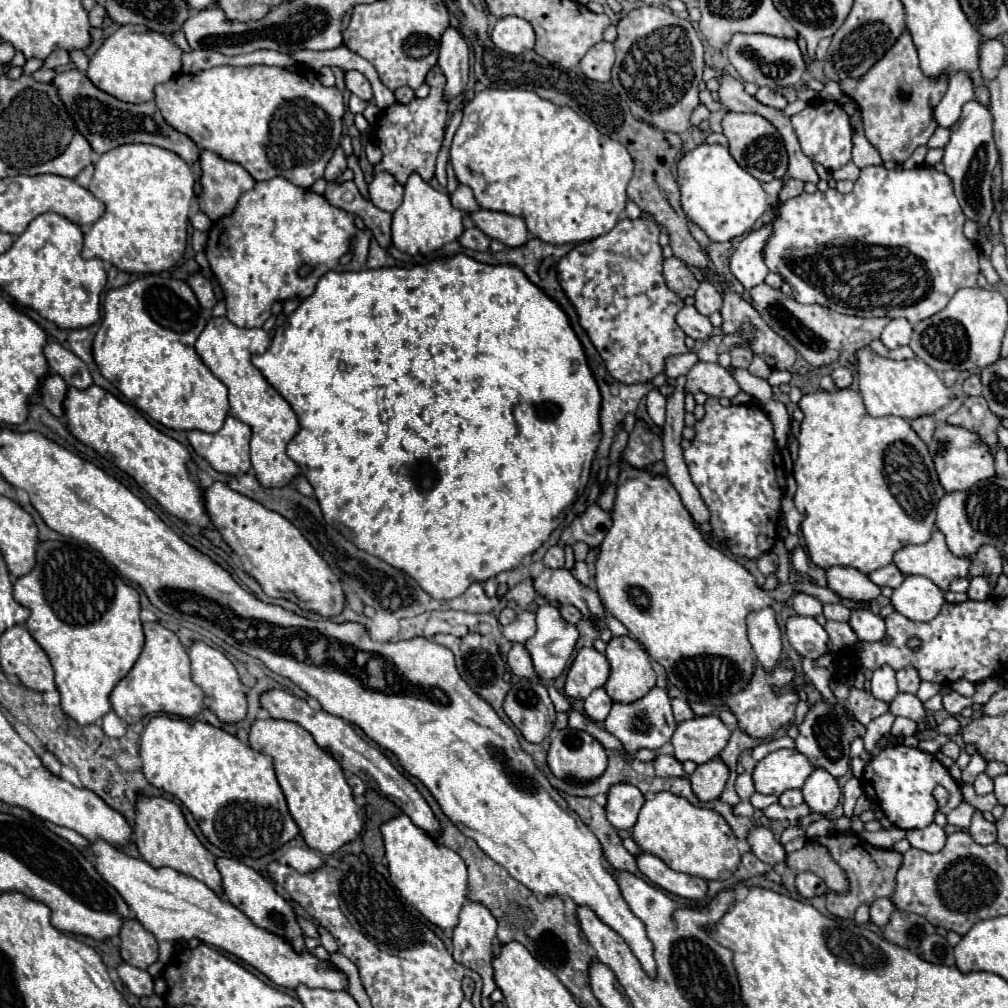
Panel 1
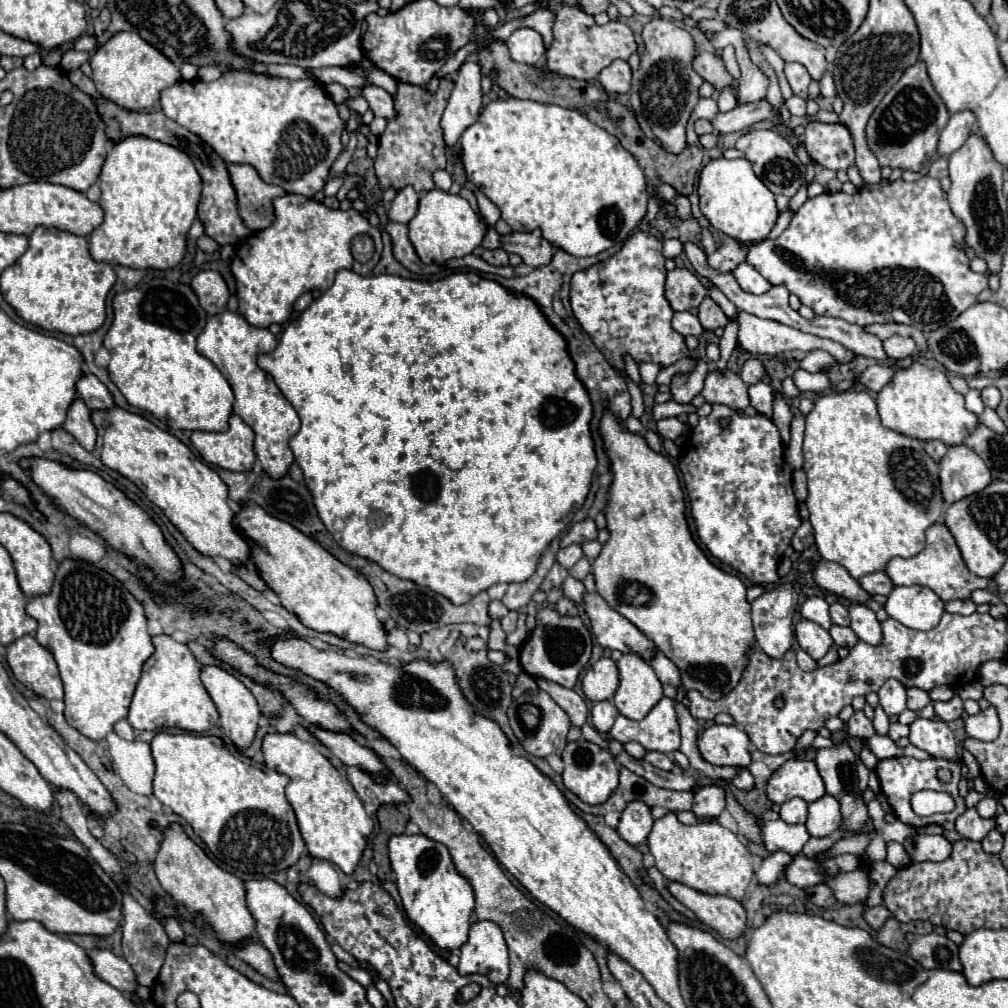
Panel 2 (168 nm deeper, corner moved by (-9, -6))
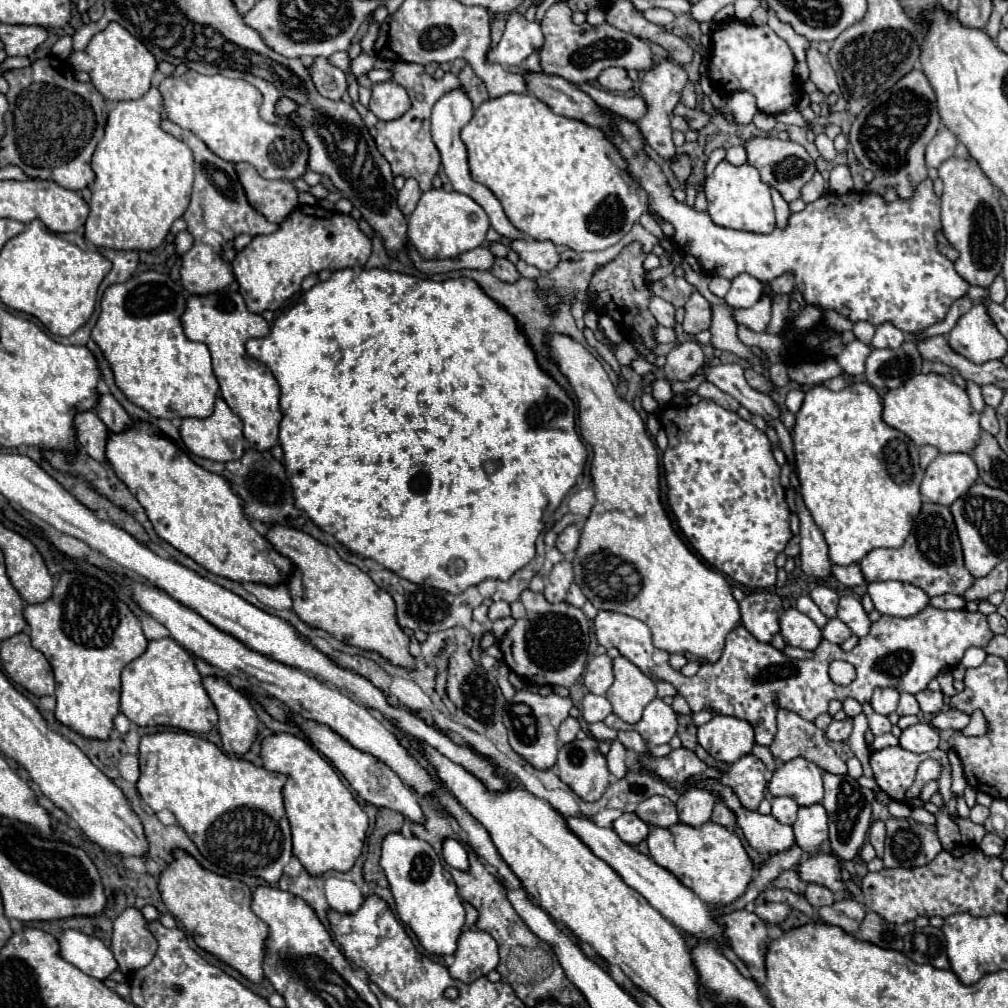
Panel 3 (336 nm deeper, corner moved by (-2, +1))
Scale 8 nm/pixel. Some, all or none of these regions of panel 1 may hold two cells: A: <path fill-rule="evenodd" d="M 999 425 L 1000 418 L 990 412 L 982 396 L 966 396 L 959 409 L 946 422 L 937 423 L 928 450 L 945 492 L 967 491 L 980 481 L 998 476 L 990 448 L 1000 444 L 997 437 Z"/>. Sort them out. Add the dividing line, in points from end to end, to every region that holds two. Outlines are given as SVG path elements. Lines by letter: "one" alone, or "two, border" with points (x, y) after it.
A: two, border (946, 422), (959, 424), (964, 428), (972, 430), (990, 447)

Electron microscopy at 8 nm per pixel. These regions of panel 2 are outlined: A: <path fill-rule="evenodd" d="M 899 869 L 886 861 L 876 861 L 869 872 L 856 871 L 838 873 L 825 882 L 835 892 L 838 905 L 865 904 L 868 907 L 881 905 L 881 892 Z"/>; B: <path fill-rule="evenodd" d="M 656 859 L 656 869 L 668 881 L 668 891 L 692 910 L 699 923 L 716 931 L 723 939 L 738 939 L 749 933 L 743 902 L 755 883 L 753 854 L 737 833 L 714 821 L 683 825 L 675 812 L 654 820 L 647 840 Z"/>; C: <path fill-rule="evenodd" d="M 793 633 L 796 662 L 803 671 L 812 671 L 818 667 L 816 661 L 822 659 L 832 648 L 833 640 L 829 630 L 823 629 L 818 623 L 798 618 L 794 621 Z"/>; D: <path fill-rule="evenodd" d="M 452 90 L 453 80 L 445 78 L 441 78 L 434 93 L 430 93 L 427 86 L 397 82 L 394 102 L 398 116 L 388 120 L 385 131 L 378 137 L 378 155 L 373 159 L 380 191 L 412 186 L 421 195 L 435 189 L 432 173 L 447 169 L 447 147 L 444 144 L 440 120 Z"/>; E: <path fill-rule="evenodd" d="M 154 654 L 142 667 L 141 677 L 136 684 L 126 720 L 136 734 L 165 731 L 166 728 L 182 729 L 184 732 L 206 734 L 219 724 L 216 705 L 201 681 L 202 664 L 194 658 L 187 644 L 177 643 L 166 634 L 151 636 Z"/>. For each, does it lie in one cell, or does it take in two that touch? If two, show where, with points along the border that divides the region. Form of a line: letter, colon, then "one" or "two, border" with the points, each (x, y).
A: two, border (868, 872), (869, 889), (864, 901), (865, 903)
B: two, border (668, 882), (676, 880), (699, 892), (731, 896), (742, 902)
C: two, border (796, 646), (799, 645), (815, 661)
D: one
E: one

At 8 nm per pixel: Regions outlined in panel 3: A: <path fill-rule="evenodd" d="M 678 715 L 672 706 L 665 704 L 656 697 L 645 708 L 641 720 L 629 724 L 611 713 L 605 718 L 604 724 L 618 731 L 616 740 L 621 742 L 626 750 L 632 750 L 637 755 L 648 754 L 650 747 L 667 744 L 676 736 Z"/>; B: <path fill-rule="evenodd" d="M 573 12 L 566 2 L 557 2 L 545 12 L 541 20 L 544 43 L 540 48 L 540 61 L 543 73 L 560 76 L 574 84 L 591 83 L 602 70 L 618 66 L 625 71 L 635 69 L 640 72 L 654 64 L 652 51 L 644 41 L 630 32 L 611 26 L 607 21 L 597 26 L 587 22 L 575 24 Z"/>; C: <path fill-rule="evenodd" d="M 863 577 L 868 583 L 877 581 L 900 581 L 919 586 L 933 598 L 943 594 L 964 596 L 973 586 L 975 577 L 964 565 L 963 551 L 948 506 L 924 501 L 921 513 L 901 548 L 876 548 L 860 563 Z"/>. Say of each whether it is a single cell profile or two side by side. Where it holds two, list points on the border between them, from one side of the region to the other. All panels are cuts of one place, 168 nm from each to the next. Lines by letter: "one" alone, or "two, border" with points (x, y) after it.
A: two, border (618, 731), (636, 731), (649, 747)
B: one
C: one

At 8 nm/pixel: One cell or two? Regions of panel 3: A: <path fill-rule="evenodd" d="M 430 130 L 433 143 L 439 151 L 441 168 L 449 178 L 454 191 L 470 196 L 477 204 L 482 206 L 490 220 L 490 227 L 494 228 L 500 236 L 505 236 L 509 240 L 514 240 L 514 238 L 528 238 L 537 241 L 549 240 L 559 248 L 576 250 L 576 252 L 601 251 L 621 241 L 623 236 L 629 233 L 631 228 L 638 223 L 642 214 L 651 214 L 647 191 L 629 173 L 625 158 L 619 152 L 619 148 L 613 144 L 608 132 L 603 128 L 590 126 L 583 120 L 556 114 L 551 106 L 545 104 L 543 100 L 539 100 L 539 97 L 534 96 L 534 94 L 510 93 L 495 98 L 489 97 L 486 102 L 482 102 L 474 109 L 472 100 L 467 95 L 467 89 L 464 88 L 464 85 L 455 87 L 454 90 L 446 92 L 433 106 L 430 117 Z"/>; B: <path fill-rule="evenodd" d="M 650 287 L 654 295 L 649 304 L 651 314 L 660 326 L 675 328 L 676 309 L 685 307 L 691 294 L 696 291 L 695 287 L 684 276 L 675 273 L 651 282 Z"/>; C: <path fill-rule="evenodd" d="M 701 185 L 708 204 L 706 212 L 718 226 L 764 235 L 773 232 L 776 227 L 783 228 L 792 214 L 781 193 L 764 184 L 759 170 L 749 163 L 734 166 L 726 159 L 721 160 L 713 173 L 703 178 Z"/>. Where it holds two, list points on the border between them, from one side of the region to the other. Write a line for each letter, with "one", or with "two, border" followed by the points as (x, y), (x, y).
A: two, border (474, 109), (459, 133), (465, 146), (469, 174), (494, 195), (506, 217), (525, 237)
B: two, border (654, 296), (657, 295), (665, 299), (675, 309)
C: two, border (770, 189), (769, 194), (775, 214), (776, 226)

